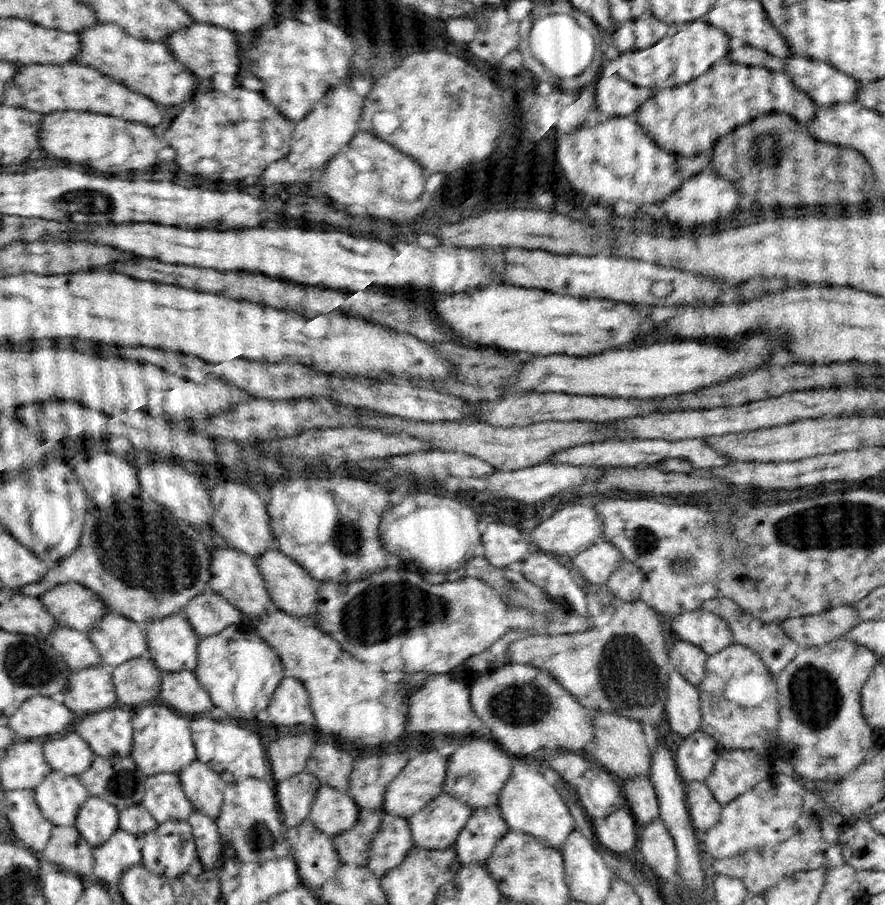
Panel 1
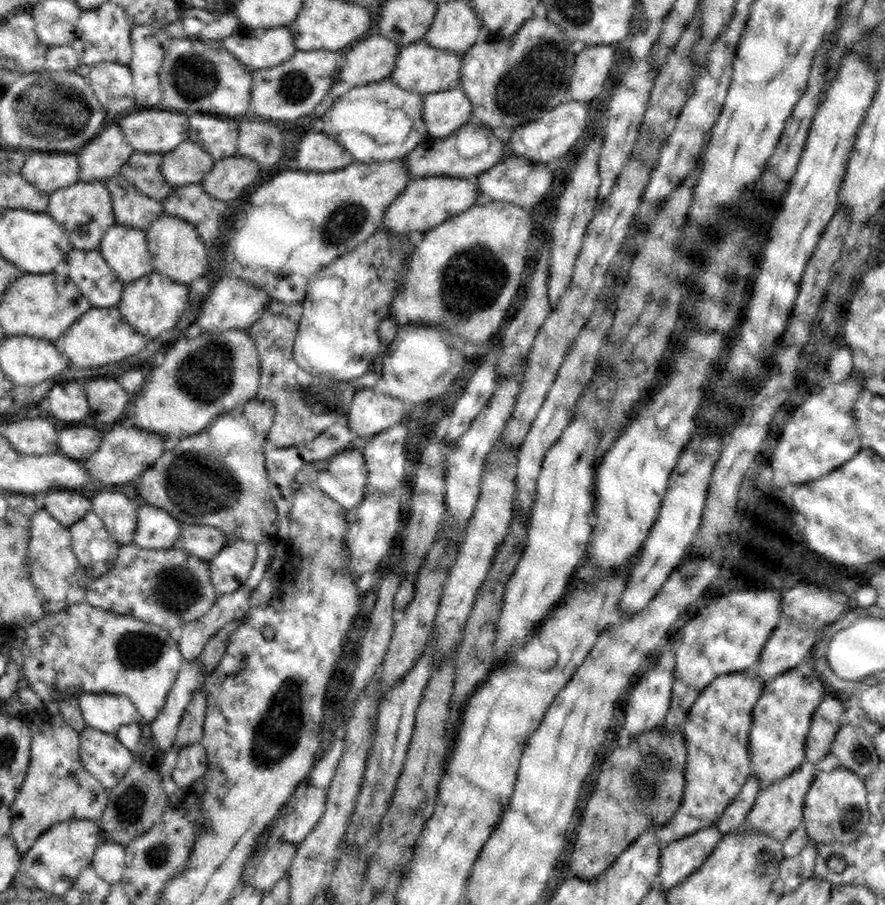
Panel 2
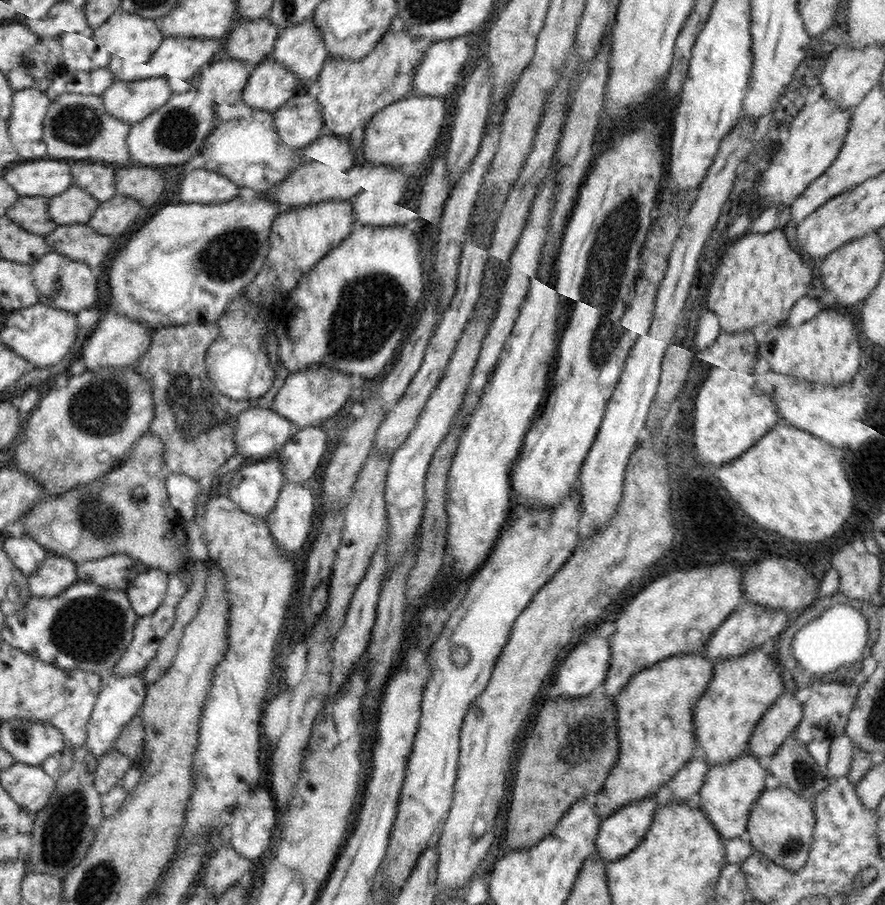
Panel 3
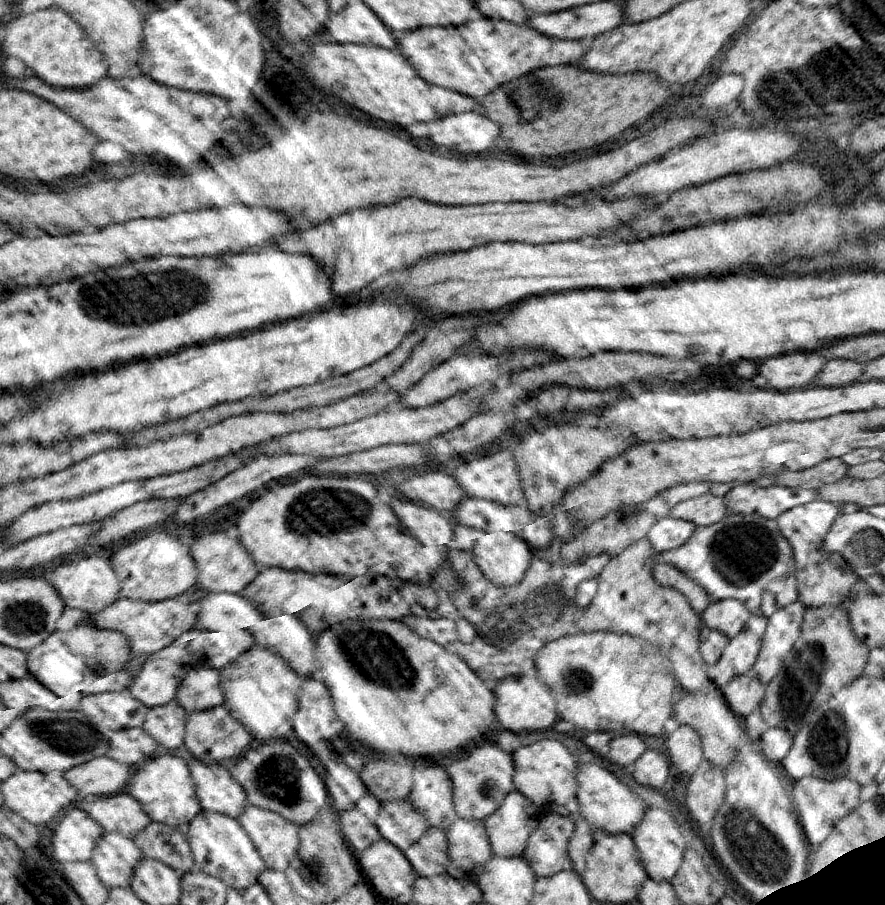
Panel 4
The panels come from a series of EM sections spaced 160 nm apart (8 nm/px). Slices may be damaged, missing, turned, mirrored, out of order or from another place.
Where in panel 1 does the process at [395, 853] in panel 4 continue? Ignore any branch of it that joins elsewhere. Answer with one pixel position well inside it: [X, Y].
[313, 853]

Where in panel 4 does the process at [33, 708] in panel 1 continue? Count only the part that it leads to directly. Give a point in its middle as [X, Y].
[103, 776]

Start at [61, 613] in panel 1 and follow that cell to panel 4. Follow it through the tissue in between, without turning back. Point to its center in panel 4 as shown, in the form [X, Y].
[76, 664]

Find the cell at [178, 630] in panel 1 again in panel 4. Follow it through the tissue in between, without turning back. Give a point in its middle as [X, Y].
[200, 691]

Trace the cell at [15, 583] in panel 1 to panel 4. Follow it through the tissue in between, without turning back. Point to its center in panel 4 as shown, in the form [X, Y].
[6, 662]

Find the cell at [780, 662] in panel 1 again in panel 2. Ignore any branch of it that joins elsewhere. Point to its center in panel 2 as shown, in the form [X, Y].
[192, 637]

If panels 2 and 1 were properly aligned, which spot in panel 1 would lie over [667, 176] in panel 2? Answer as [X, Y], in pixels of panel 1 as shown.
[160, 365]

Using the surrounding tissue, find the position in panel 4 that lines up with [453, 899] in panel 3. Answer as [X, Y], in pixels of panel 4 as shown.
[761, 97]

